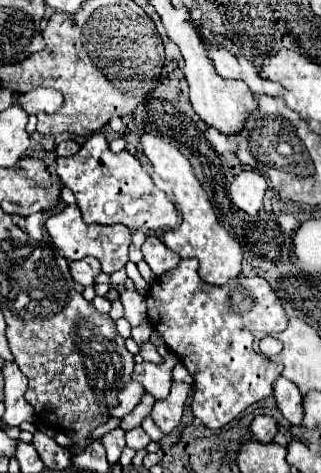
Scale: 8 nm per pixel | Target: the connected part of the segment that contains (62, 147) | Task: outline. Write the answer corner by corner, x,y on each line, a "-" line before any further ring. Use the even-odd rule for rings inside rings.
63,140
57,144
57,156
73,156
79,152
79,144
75,140

